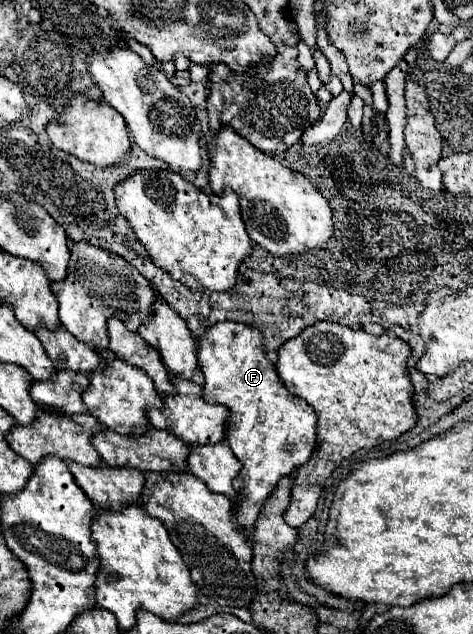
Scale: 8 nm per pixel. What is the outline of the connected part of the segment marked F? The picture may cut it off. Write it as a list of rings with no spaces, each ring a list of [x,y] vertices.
[[[219,322],[203,330],[197,350],[197,360],[205,376],[203,398],[213,404],[225,404],[233,412],[227,438],[233,454],[243,464],[235,488],[245,500],[233,506],[237,510],[235,524],[243,530],[253,528],[265,500],[273,494],[277,480],[305,464],[317,446],[315,410],[285,388],[275,364],[267,360],[263,342],[265,336],[249,324]]]

